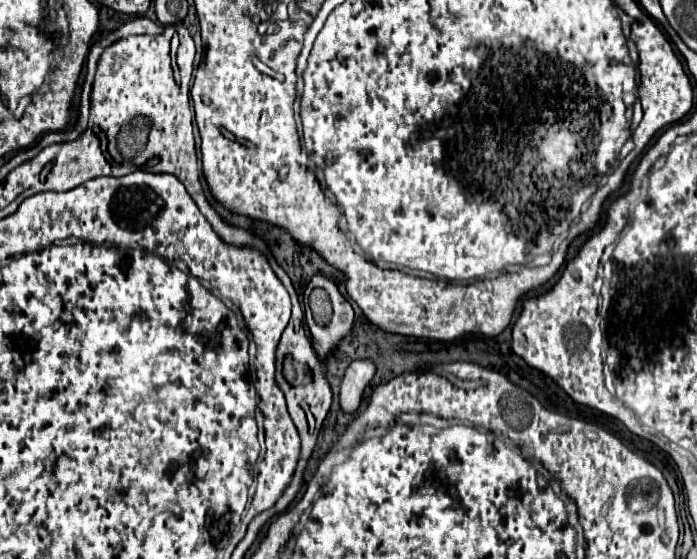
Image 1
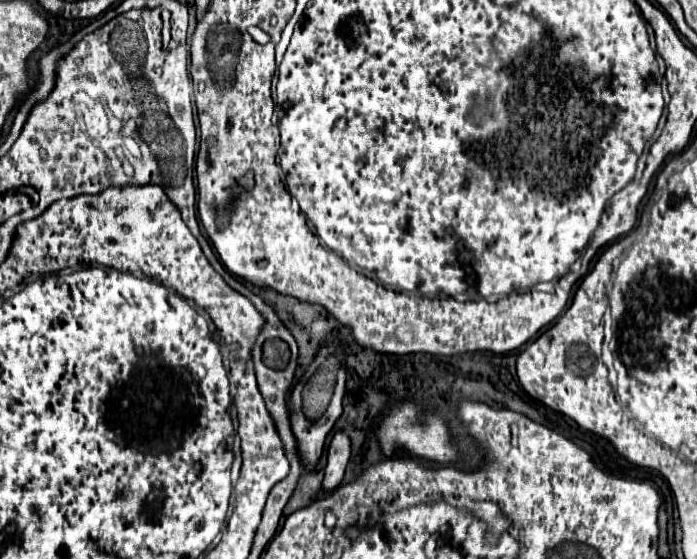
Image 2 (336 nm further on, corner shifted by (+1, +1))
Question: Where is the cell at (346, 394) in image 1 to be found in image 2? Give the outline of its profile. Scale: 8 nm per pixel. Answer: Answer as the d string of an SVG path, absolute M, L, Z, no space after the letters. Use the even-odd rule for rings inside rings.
M336 432L336 436L328 448L328 466L326 466L326 474L322 480L324 492L336 490L340 486L348 458L350 458L350 440L344 432Z

